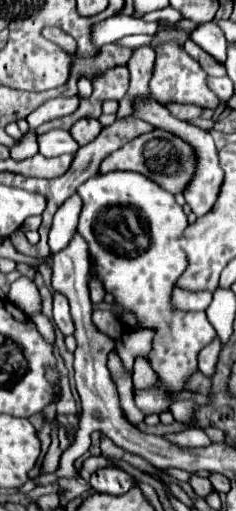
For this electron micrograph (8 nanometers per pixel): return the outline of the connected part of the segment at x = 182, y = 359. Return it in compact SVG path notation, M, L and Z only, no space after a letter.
M108 172L104 176L94 176L78 188L78 196L82 198L78 234L88 242L90 256L94 260L90 276L102 282L106 294L114 296L116 306L136 316L136 328L154 330L152 350L146 354L146 360L156 372L158 384L146 390L134 388L134 402L146 416L162 414L170 410L174 394L184 392L184 384L190 380L192 374L198 372L198 352L216 338L216 332L210 326L206 312L182 312L170 304L176 280L178 276L182 276L182 270L188 264L186 254L176 250L176 244L182 240L182 234L188 226L188 218L170 192L166 192L146 176L134 172Z

